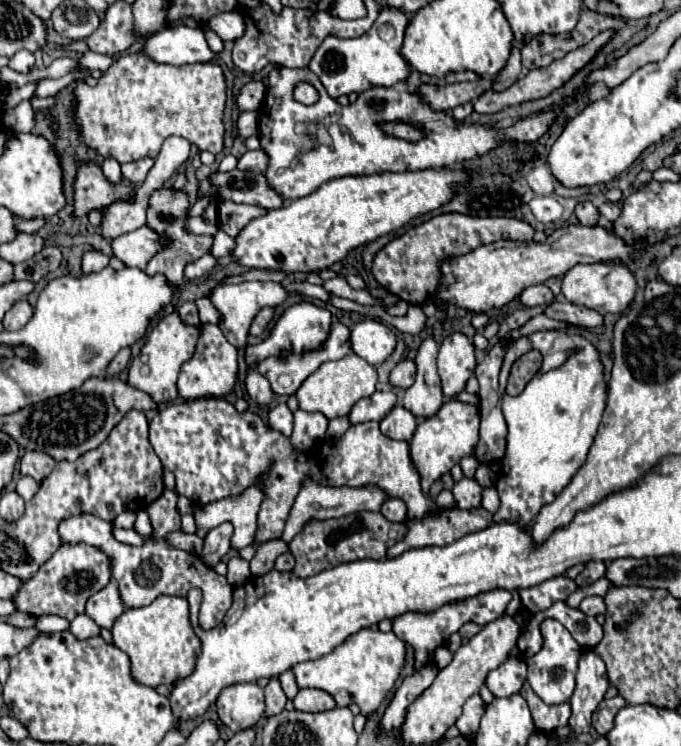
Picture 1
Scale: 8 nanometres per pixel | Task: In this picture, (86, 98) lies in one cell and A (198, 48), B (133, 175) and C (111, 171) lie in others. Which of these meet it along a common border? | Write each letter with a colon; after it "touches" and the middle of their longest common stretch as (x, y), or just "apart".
A: touches (174, 65)
B: touches (138, 159)
C: touches (115, 159)

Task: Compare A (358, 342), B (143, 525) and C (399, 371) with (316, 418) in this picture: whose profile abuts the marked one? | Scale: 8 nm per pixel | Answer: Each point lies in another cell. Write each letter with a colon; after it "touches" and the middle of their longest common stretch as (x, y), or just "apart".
A: apart
B: apart
C: apart

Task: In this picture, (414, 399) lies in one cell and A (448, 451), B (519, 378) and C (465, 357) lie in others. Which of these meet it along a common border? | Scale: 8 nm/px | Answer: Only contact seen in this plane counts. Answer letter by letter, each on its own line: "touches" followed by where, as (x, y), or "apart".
A: touches (437, 410)
B: apart
C: touches (438, 373)

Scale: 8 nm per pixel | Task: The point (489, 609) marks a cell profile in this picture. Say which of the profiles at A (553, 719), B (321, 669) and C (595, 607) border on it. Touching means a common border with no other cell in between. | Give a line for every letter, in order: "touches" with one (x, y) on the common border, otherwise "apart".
A: apart
B: touches (398, 637)
C: apart

